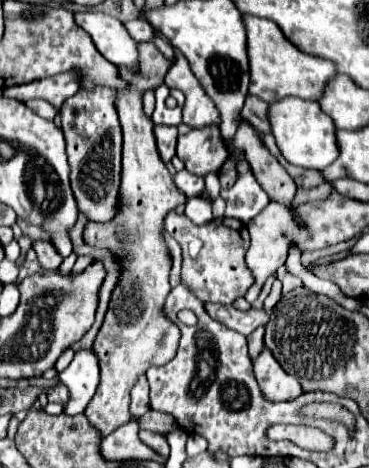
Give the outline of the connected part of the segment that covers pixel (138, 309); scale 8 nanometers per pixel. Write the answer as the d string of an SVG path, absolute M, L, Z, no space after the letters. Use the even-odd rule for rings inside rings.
M142 42L142 44L138 44L138 66L140 66L138 74L134 70L118 68L118 74L126 82L126 86L122 90L116 90L116 100L114 100L123 135L122 188L120 188L122 190L122 210L110 222L90 222L84 232L84 240L90 246L106 248L106 250L114 252L122 264L120 284L112 294L110 308L104 318L104 326L100 328L96 342L94 342L94 354L98 358L98 366L100 366L100 386L84 412L86 418L90 420L90 424L100 432L100 438L106 438L110 432L114 432L118 426L126 424L132 418L128 406L130 406L130 390L136 382L136 376L146 372L148 366L162 366L162 364L170 362L176 354L178 340L180 340L178 326L168 322L162 316L164 300L170 292L168 274L170 274L170 266L172 266L170 254L168 254L164 238L162 238L162 234L164 234L162 222L170 210L174 210L178 204L186 204L186 196L174 186L174 180L172 180L166 164L162 162L162 158L156 150L154 123L145 115L142 104L142 94L146 90L154 90L164 83L164 76L170 70L172 60L168 60L152 42Z

